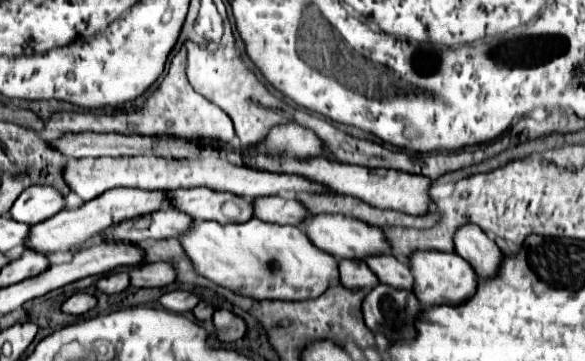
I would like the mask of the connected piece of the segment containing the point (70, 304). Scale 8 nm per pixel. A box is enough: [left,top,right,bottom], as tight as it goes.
[61,293,97,315]

